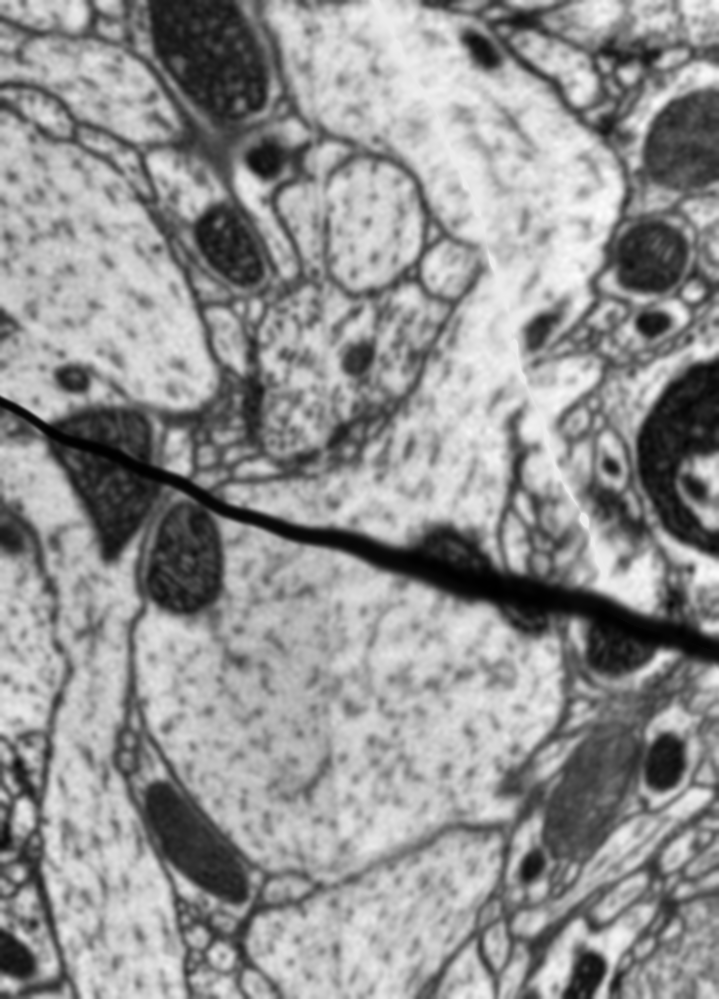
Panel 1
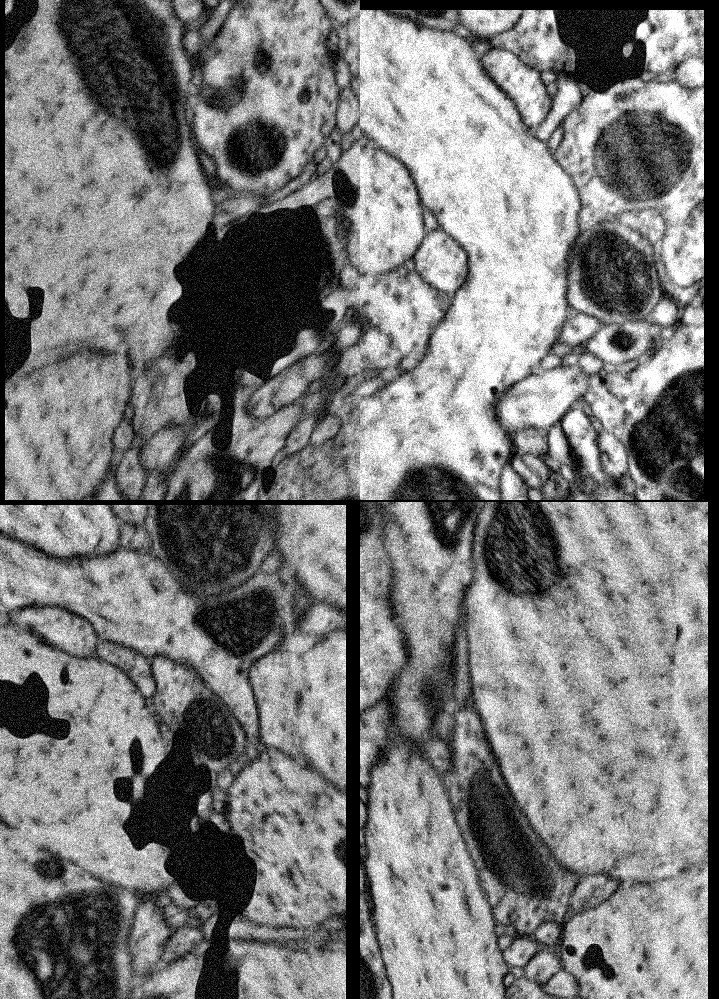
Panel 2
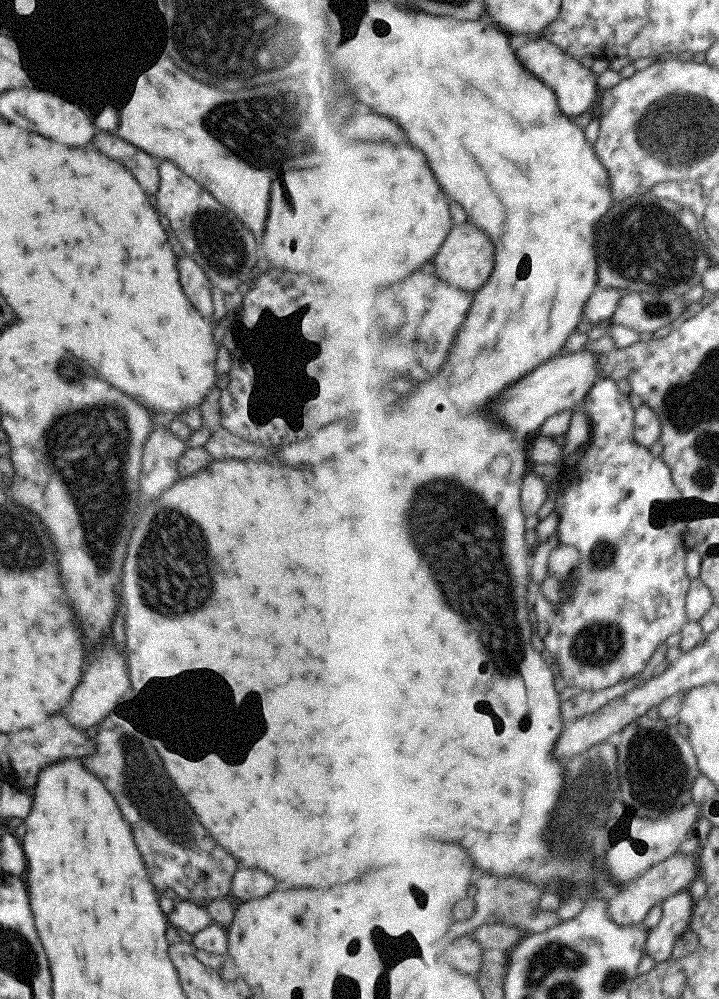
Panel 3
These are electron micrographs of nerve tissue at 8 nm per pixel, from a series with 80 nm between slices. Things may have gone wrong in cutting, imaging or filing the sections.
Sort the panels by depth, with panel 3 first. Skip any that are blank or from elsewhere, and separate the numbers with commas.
3, 2, 1

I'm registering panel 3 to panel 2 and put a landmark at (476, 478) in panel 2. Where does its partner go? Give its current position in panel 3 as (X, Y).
(492, 489)

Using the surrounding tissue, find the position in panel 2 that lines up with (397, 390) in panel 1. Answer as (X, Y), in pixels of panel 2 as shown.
(394, 359)

